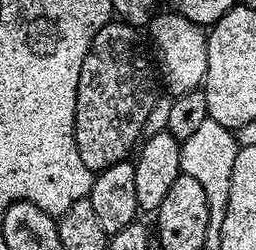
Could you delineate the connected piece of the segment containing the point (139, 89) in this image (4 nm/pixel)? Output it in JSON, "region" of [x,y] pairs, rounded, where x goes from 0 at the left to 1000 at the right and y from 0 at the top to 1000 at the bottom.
{"region":[[[430,84],[371,132],[371,164],[355,164],[355,196],[340,228],[324,228],[324,276],[309,292],[285,536],[309,628],[324,628],[340,676],[391,692],[434,660],[492,648],[523,616],[613,412],[598,300],[605,316],[602,272],[598,284],[582,272],[535,192],[535,124],[512,96]]]}

